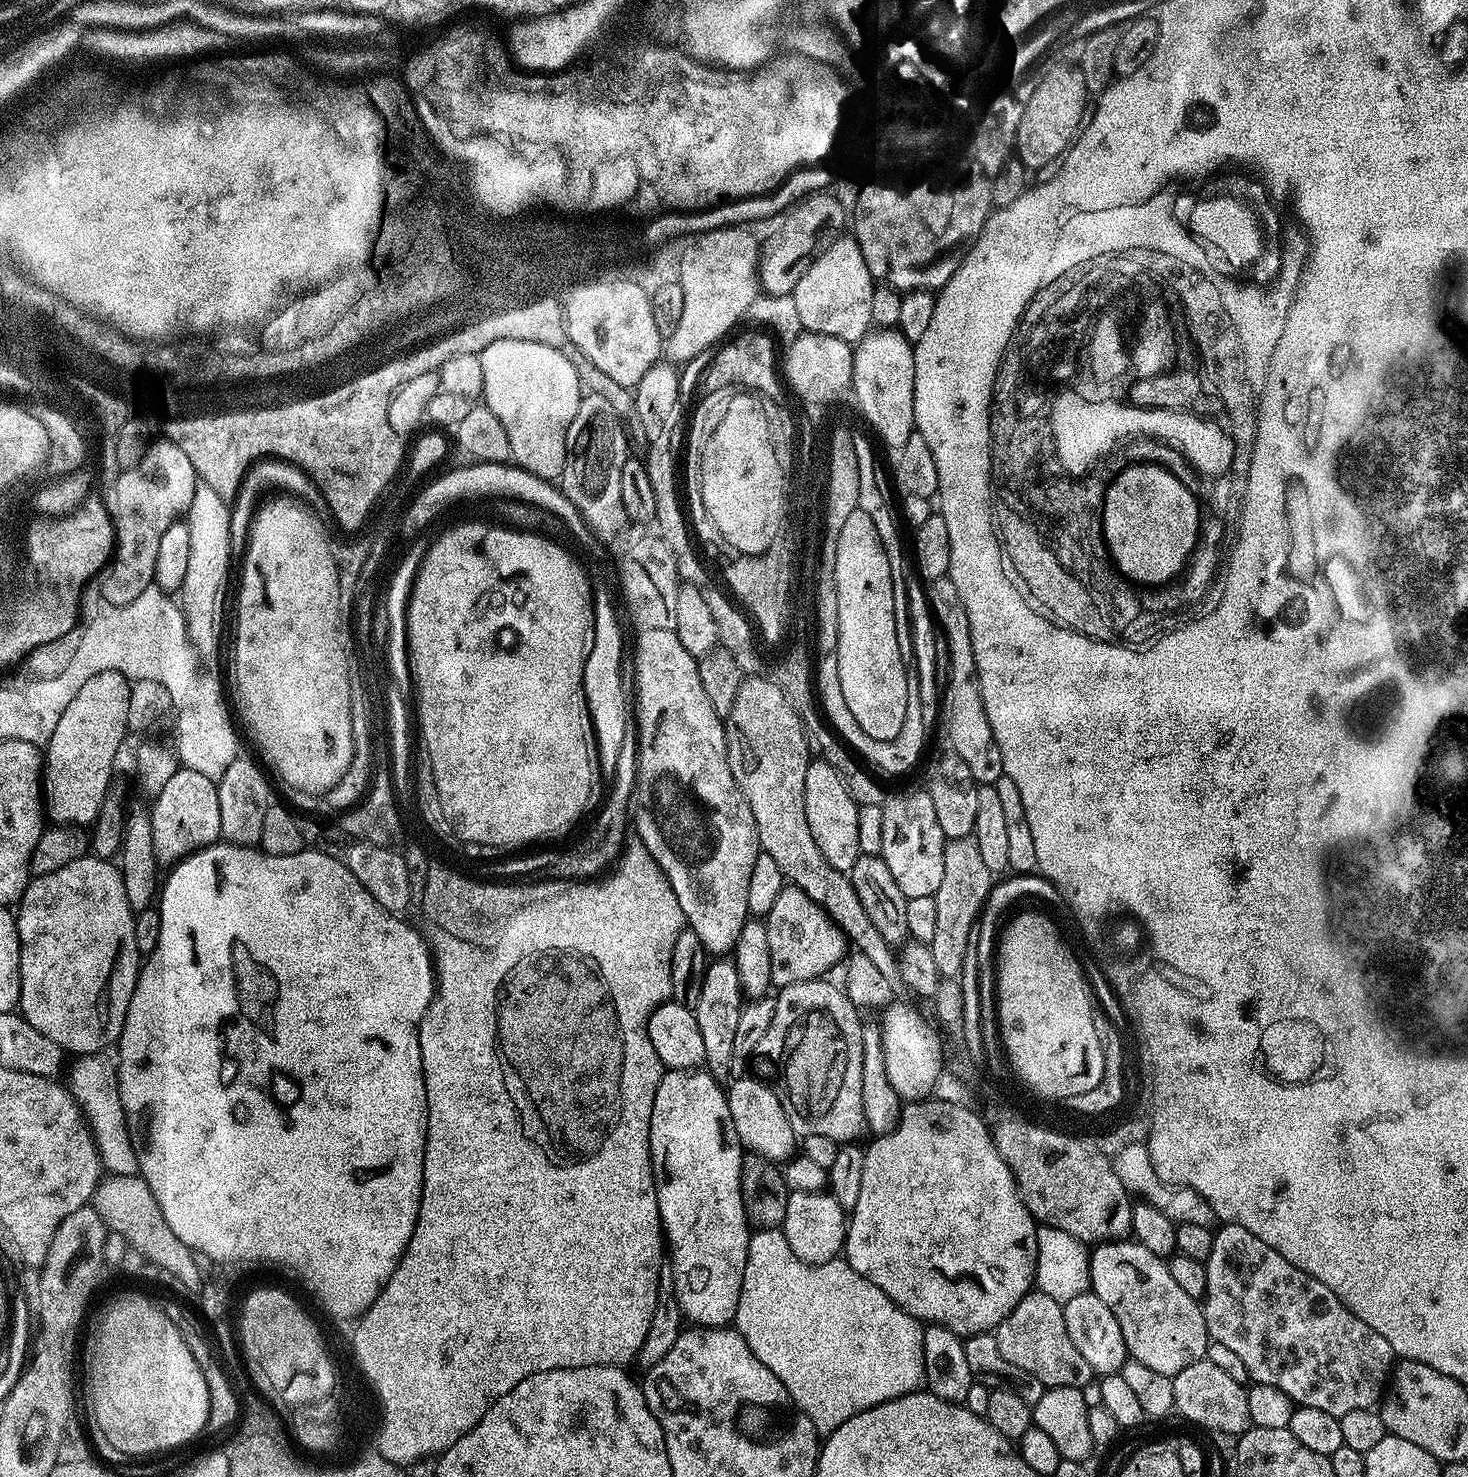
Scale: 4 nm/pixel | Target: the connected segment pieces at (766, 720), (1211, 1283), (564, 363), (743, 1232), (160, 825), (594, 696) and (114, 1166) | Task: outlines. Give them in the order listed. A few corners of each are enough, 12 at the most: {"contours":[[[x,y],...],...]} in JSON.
{"contours":[[[741,679],[732,773],[763,855],[876,961],[851,879],[822,858],[809,737],[775,679]],[[1246,1226],[1215,1229],[1209,1337],[1252,1384],[1375,1409],[1390,1342]],[[491,342],[482,400],[512,460],[559,481],[582,395],[557,347]],[[665,1071],[650,1118],[670,1283],[736,1318],[750,1225],[721,1081]],[[177,767],[150,807],[171,866],[217,841],[217,781]],[[611,607],[596,612],[584,667],[598,768],[626,745],[624,640]],[[77,1060],[70,1091],[103,1167],[137,1175],[113,1061]]]}

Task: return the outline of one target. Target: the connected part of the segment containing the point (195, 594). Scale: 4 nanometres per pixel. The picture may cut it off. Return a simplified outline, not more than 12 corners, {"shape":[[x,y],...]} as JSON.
{"shape":[[197,483],[178,593],[192,628],[218,628],[232,564],[229,501]]}

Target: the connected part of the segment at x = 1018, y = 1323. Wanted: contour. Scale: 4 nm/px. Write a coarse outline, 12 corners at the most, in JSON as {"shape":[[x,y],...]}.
{"shape":[[1027,1292],[994,1335],[1045,1389],[1093,1383],[1064,1305]]}

